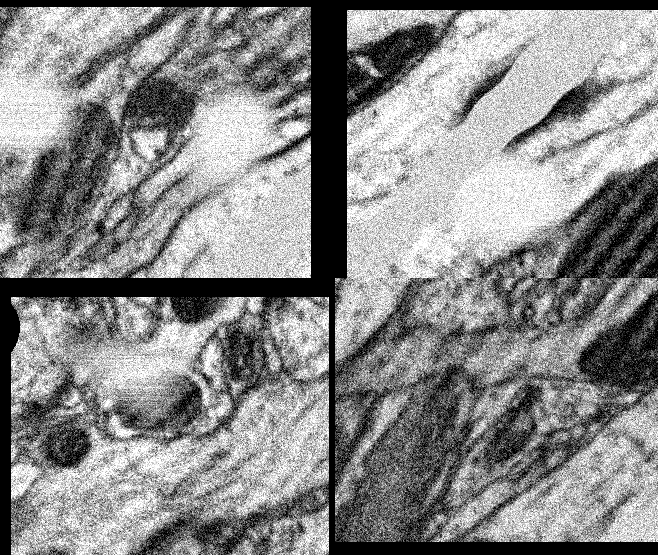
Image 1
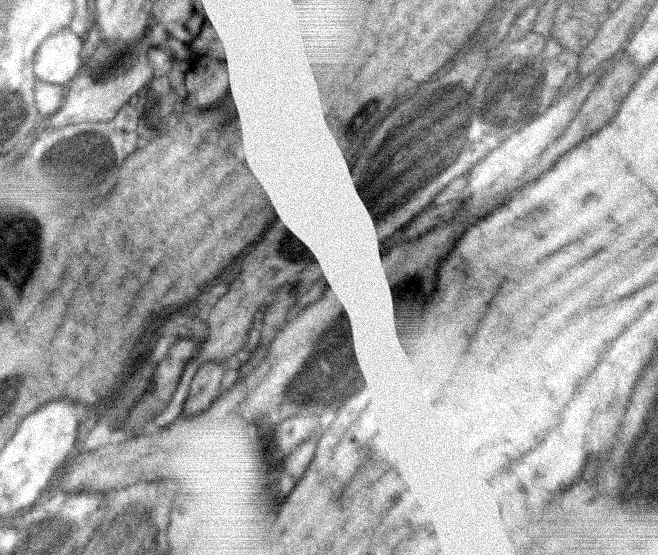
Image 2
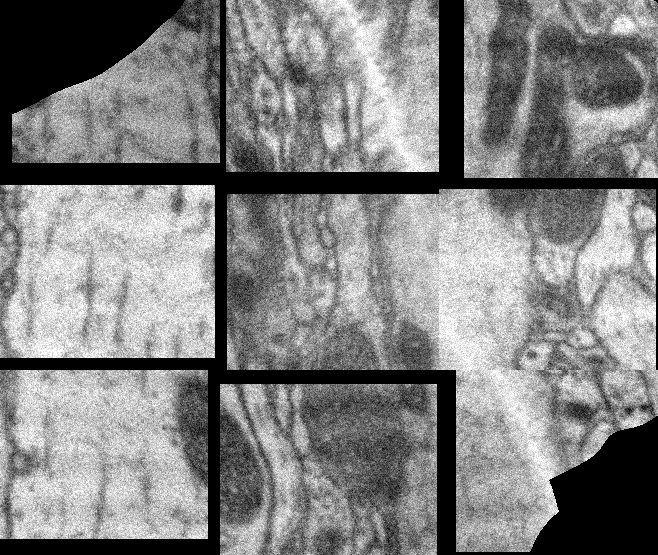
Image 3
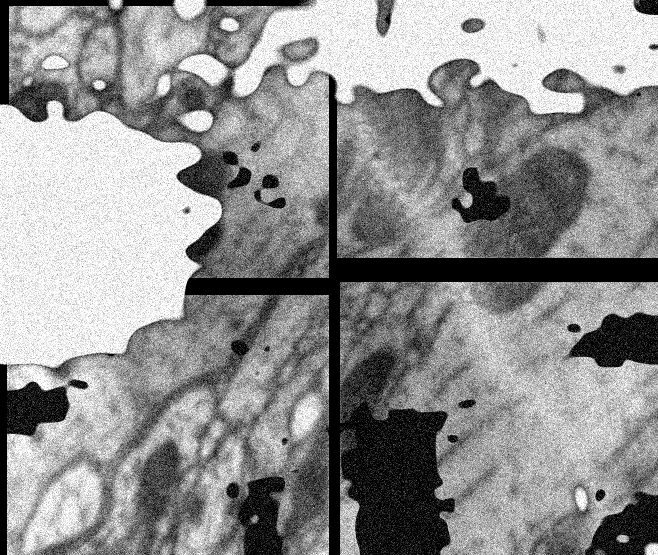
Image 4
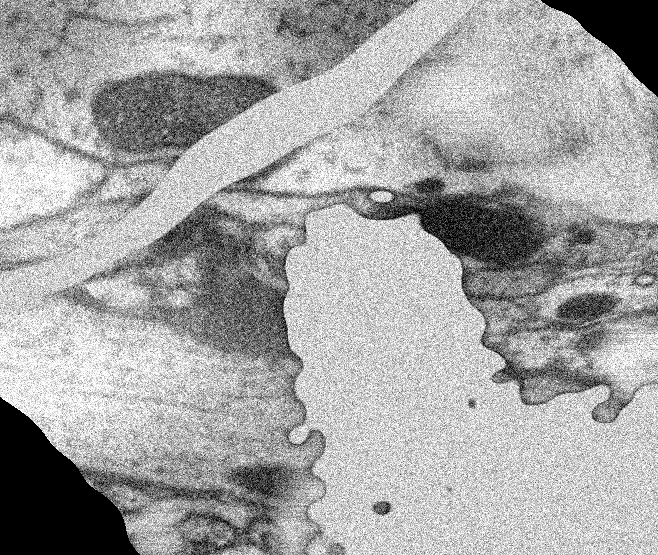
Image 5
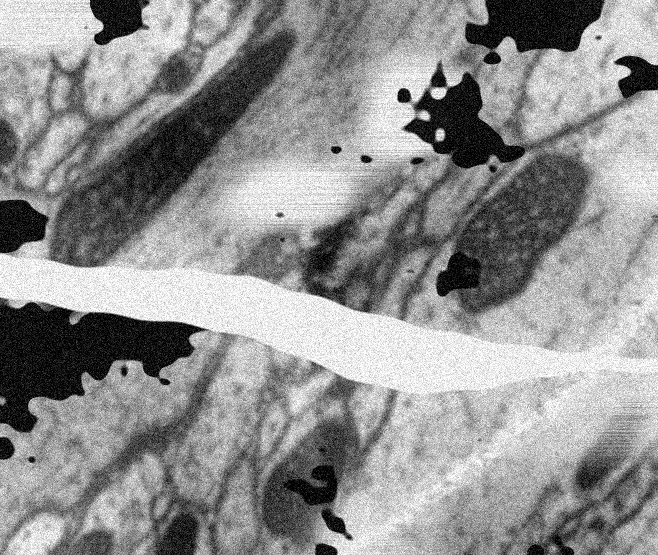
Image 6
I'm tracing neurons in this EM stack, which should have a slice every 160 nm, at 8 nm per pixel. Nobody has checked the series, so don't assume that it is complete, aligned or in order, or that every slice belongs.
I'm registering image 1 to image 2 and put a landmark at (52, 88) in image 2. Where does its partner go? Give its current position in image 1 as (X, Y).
(140, 314)

